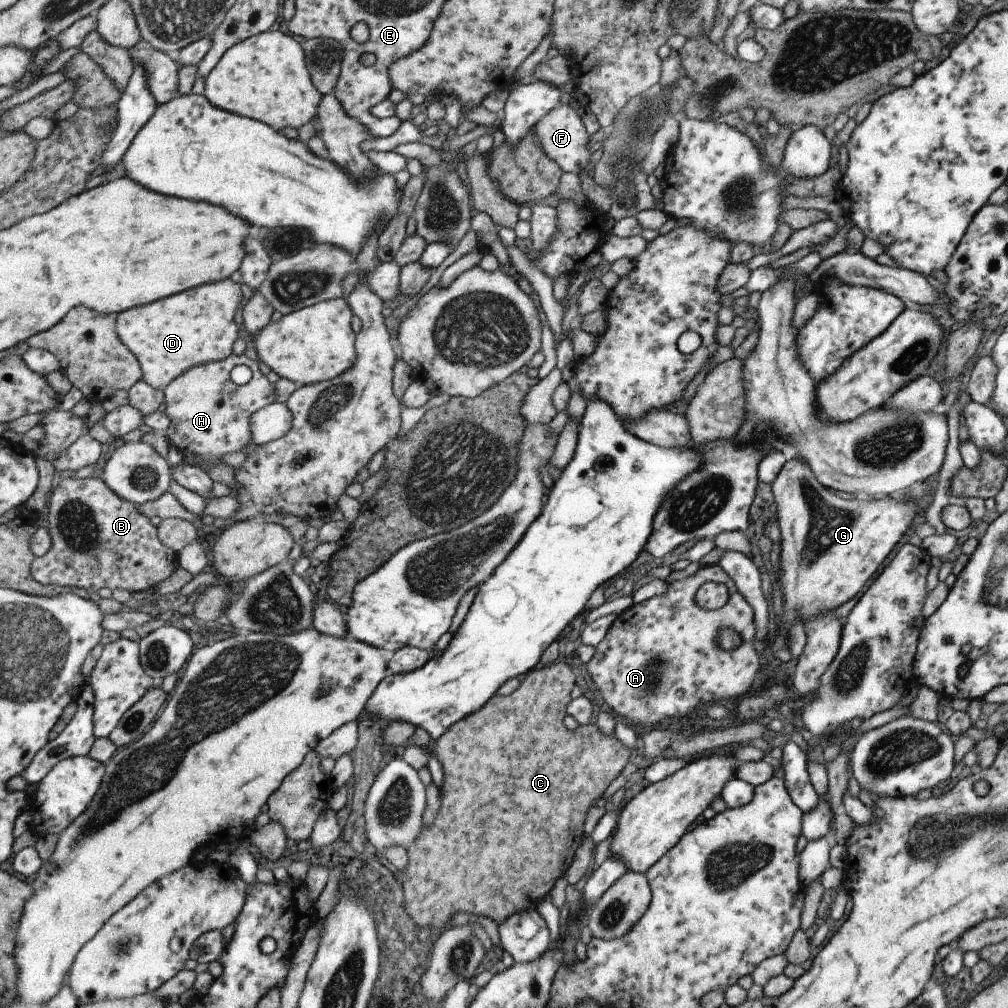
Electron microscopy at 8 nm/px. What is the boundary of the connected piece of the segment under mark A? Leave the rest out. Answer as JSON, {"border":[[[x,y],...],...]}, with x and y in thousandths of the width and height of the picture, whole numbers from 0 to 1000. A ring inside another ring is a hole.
{"border":[[[713,561],[695,562],[684,572],[662,579],[659,588],[634,599],[627,599],[611,610],[600,633],[589,641],[590,646],[580,661],[591,684],[596,687],[600,700],[604,701],[602,704],[616,710],[627,720],[631,719],[630,716],[636,716],[640,720],[657,716],[658,712],[680,710],[689,700],[698,702],[699,699],[712,698],[711,696],[720,692],[733,694],[743,684],[749,682],[750,669],[754,663],[752,647],[748,644],[750,623],[747,604],[731,587],[729,578]],[[702,575],[718,579],[722,593],[715,603],[699,606],[689,599],[688,589],[690,583]],[[719,624],[725,624],[734,633],[734,638],[725,645],[717,645],[709,635]]]}

